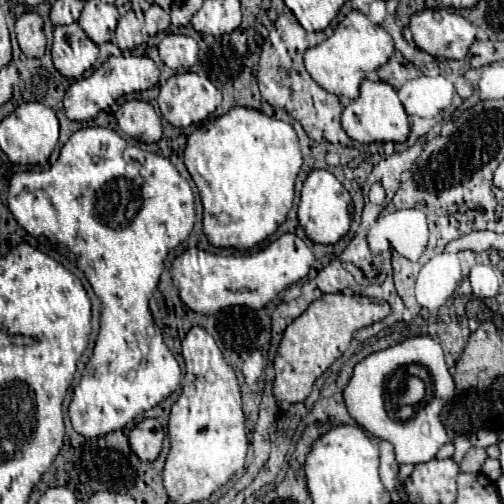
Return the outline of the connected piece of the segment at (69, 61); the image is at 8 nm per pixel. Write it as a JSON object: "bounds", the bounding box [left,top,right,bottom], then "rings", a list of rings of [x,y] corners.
{"bounds":[53,22,97,78],"rings":[[[73,22],[69,26],[55,26],[53,32],[53,64],[67,78],[81,78],[97,60],[97,44],[87,38],[83,28]]]}

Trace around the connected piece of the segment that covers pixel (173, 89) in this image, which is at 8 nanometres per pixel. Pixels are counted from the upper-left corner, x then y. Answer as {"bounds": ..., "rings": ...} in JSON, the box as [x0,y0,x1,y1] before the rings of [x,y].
{"bounds":[159,72,221,126],"rings":[[[183,72],[171,76],[159,94],[159,110],[173,126],[191,126],[205,120],[221,104],[221,92],[207,76]]]}

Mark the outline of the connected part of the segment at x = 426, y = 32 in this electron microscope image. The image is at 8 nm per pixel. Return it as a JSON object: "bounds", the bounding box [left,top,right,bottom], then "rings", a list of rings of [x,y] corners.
{"bounds":[409,8,477,60],"rings":[[[427,8],[413,14],[409,30],[417,48],[449,60],[463,60],[477,34],[469,20],[447,8]]]}

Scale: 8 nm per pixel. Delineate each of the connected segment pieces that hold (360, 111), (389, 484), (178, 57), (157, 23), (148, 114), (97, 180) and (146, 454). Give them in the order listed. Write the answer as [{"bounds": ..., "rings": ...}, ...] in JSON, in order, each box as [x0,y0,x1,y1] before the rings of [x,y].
[{"bounds":[341,80,409,142],"rings":[[[363,80],[361,82],[361,94],[353,102],[349,102],[341,114],[341,124],[345,132],[361,142],[405,142],[409,136],[409,118],[401,106],[401,100],[397,98],[397,92],[391,84],[387,82],[371,82]]]},{"bounds":[379,440,399,492],"rings":[[[385,440],[379,442],[379,452],[381,452],[381,466],[379,466],[379,474],[381,474],[381,482],[385,484],[385,488],[389,492],[395,490],[397,486],[397,470],[399,470],[399,464],[395,460],[395,454],[393,454],[393,446]]]},{"bounds":[159,34,199,70],"rings":[[[167,34],[159,42],[159,56],[165,62],[165,66],[179,70],[179,68],[191,68],[197,60],[199,46],[191,36],[183,34]]]},{"bounds":[143,4,171,36],"rings":[[[153,4],[149,10],[145,10],[145,24],[143,24],[143,28],[145,28],[145,32],[149,36],[153,36],[153,34],[157,34],[161,30],[167,30],[169,24],[171,24],[169,22],[169,14],[163,8],[159,8],[157,4]]]},{"bounds":[115,100,163,142],"rings":[[[129,100],[119,106],[115,112],[119,130],[139,142],[159,142],[163,134],[161,118],[149,102]]]},{"bounds":[9,128,195,436],"rings":[[[83,128],[79,132],[75,132],[67,142],[65,146],[61,148],[61,158],[57,160],[55,166],[51,166],[47,172],[19,172],[11,178],[9,182],[9,210],[13,212],[15,220],[31,234],[31,236],[47,236],[53,244],[61,246],[61,254],[69,260],[73,260],[85,274],[85,278],[89,280],[93,292],[97,294],[97,298],[101,300],[101,324],[99,324],[99,334],[97,334],[97,340],[95,340],[95,348],[93,348],[93,354],[85,366],[85,372],[81,376],[81,382],[79,386],[75,388],[73,392],[73,400],[69,404],[69,418],[71,418],[71,424],[75,428],[75,432],[83,434],[83,436],[103,436],[103,434],[109,434],[113,430],[121,430],[127,422],[131,422],[137,414],[153,408],[155,404],[159,404],[163,398],[167,398],[171,392],[175,392],[179,388],[179,382],[181,382],[181,370],[179,370],[179,364],[177,360],[173,358],[173,354],[167,350],[167,346],[163,344],[163,336],[161,336],[161,330],[155,326],[153,318],[151,318],[151,312],[149,312],[149,296],[153,294],[153,290],[157,288],[157,282],[159,282],[159,274],[163,270],[163,260],[167,258],[169,250],[179,246],[187,236],[189,232],[193,230],[193,222],[195,222],[195,196],[193,196],[193,190],[189,186],[189,182],[175,170],[175,166],[163,158],[163,156],[157,156],[157,154],[151,154],[151,152],[143,152],[141,148],[137,148],[135,145],[125,142],[115,130],[109,130],[109,128]]]},{"bounds":[129,418,163,462],"rings":[[[145,418],[129,432],[129,446],[141,458],[153,462],[163,446],[163,428],[155,418]]]}]

